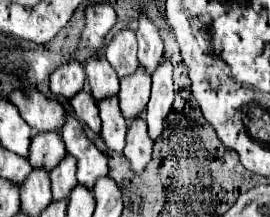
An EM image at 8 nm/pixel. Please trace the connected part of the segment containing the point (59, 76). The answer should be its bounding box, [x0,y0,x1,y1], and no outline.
[50,63,86,101]

